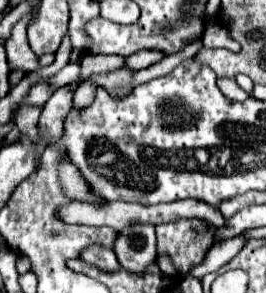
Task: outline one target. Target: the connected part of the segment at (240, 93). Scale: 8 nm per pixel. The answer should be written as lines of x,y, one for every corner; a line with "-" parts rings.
220,77
220,79
218,79
218,87
220,87
220,91
222,91
230,101
246,101
246,99
250,97
234,79

